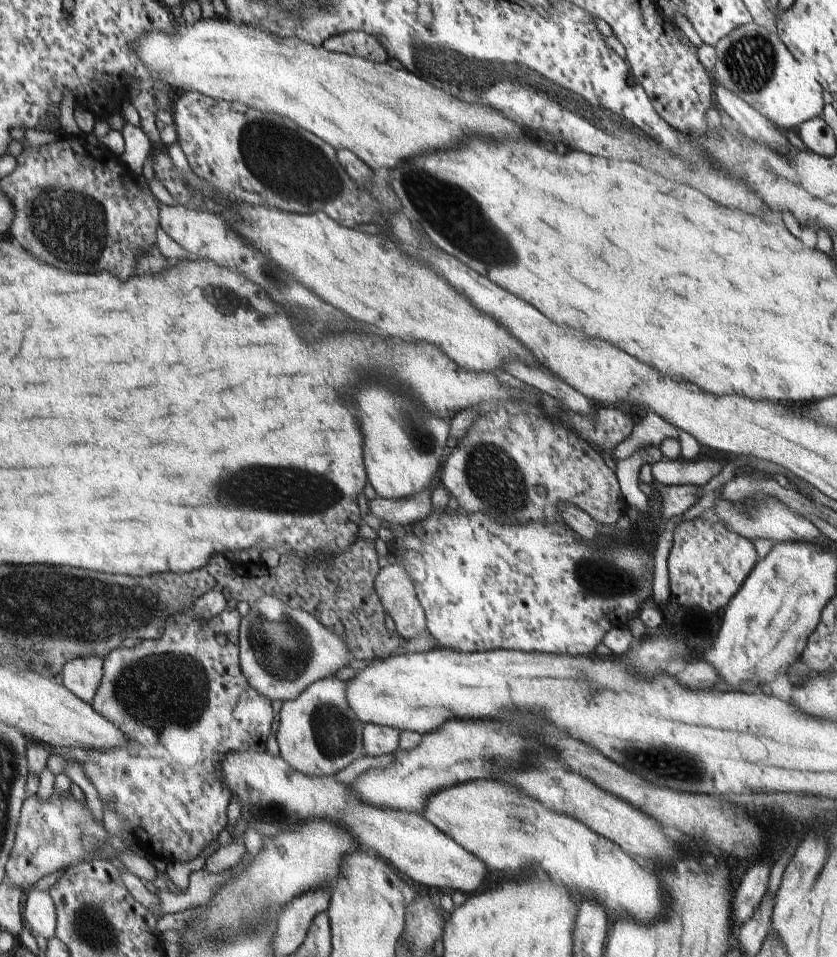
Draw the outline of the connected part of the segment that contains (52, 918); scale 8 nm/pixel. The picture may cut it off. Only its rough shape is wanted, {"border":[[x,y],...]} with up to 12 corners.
{"border":[[30,888],[23,912],[31,931],[55,936],[57,914],[49,892]]}

